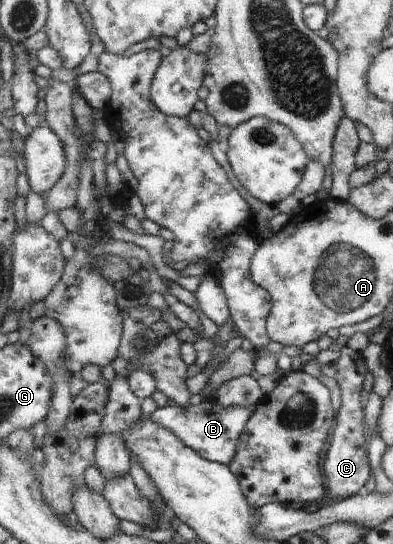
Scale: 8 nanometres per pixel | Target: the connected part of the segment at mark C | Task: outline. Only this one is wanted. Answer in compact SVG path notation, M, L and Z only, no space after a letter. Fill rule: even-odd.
M345 345L339 349L337 360L331 364L336 370L333 379L340 390L340 406L336 415L336 427L329 436L329 447L326 447L323 465L329 491L328 499L340 500L362 493L363 485L371 475L367 461L367 442L363 435L364 413L359 403L361 382L367 373L363 360L362 352Z

